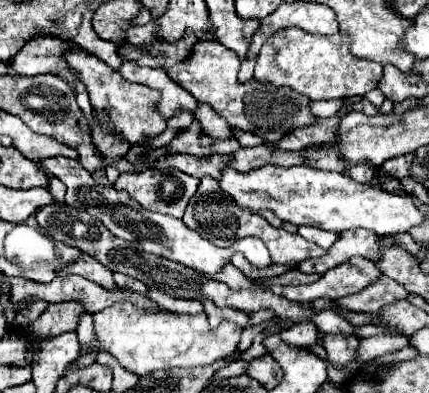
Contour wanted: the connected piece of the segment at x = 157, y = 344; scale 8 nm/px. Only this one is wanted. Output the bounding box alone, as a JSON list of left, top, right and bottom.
[81,303,241,377]

